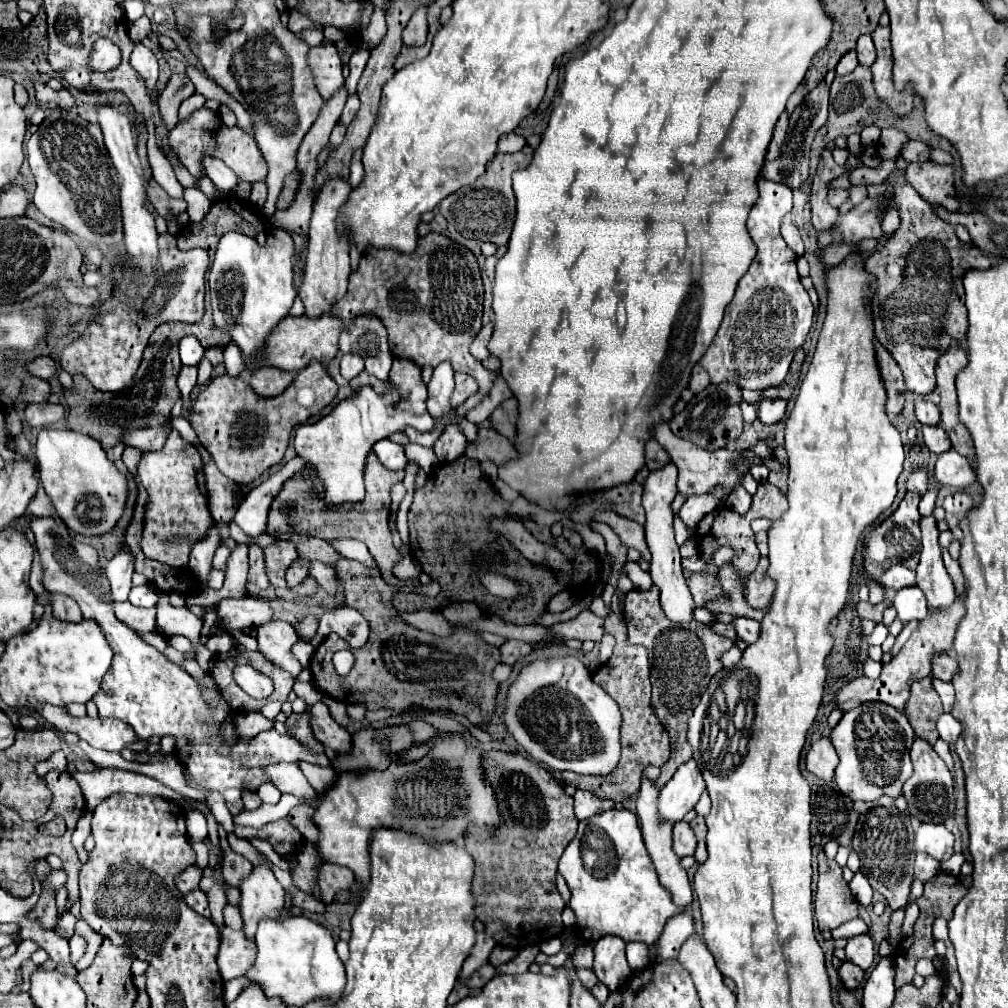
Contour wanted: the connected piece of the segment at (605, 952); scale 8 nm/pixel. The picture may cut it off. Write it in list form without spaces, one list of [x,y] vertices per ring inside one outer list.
[[[603,936],[595,942],[593,970],[599,982],[607,984],[609,990],[623,990],[631,978],[631,970],[625,960],[625,942],[619,936]]]

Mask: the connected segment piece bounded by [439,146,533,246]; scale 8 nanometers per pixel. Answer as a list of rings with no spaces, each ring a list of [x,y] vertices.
[[[531,146],[515,154],[497,154],[489,164],[483,176],[477,178],[475,184],[463,186],[461,190],[449,194],[441,204],[439,212],[449,224],[459,224],[459,232],[467,232],[469,238],[481,242],[493,242],[497,246],[505,246],[511,236],[513,220],[515,220],[515,196],[511,190],[511,174],[519,168],[525,168],[533,158]]]

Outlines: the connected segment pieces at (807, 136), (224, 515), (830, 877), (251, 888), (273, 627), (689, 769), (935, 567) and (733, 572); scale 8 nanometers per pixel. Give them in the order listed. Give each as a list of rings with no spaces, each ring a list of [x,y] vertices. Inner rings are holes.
[[[831,70],[823,82],[811,90],[807,94],[807,98],[803,100],[803,104],[791,114],[789,120],[789,132],[787,132],[787,140],[781,148],[781,156],[773,162],[765,162],[763,166],[763,176],[769,180],[779,180],[785,182],[789,188],[801,188],[801,184],[805,182],[807,174],[809,174],[809,154],[811,154],[811,142],[817,134],[817,130],[827,122],[827,108],[829,108],[829,86],[835,78],[835,72]]]
[[[213,460],[204,465],[203,471],[209,492],[211,516],[217,524],[227,524],[233,520],[233,514],[237,510],[237,496],[233,492],[237,482],[223,476]]]
[[[823,850],[819,852],[819,882],[815,894],[815,918],[821,930],[835,930],[837,926],[857,918],[857,900],[853,898],[847,882],[843,880],[843,870],[835,860],[827,860]]]
[[[253,866],[253,872],[241,884],[243,932],[253,940],[259,920],[281,920],[285,916],[285,890],[275,880],[269,866]]]
[[[273,620],[269,624],[259,626],[257,642],[259,642],[259,652],[281,670],[293,674],[293,678],[303,670],[303,666],[291,652],[291,648],[299,642],[299,638],[289,622]]]
[[[689,760],[675,772],[675,776],[665,784],[665,788],[659,794],[661,820],[671,824],[681,822],[683,816],[695,806],[703,790],[705,790],[705,780],[695,760]]]
[[[933,516],[921,518],[921,534],[923,534],[923,552],[921,552],[921,562],[917,566],[917,586],[925,592],[931,610],[947,610],[955,602],[955,588],[941,560],[941,546],[937,542],[939,530]]]
[[[723,564],[717,572],[717,584],[721,586],[721,596],[713,598],[705,604],[711,612],[725,612],[731,616],[745,616],[753,620],[761,620],[765,610],[753,610],[747,606],[743,598],[743,584],[741,584],[741,572],[733,564]]]

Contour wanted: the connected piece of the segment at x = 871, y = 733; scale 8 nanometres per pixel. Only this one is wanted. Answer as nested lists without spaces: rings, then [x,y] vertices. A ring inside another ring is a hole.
[[[865,702],[863,706],[845,712],[841,722],[833,728],[831,740],[841,760],[835,770],[835,782],[851,800],[873,802],[881,796],[897,798],[907,780],[905,772],[909,772],[909,776],[913,774],[913,764],[909,760],[913,728],[903,712],[883,702]]]

